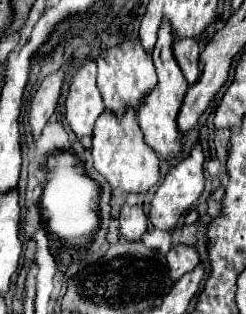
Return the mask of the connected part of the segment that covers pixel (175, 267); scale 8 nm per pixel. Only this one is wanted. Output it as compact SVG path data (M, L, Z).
M177 245L167 253L167 265L169 265L169 277L171 281L177 281L187 271L195 269L199 265L199 255L193 247Z

